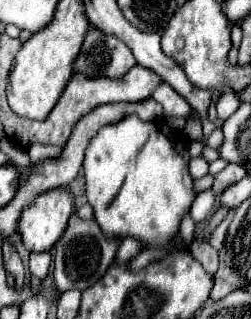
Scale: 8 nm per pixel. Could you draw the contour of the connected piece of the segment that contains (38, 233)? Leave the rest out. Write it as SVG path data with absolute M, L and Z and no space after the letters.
M53 188L39 194L19 218L19 234L29 252L51 250L73 214L73 192Z

